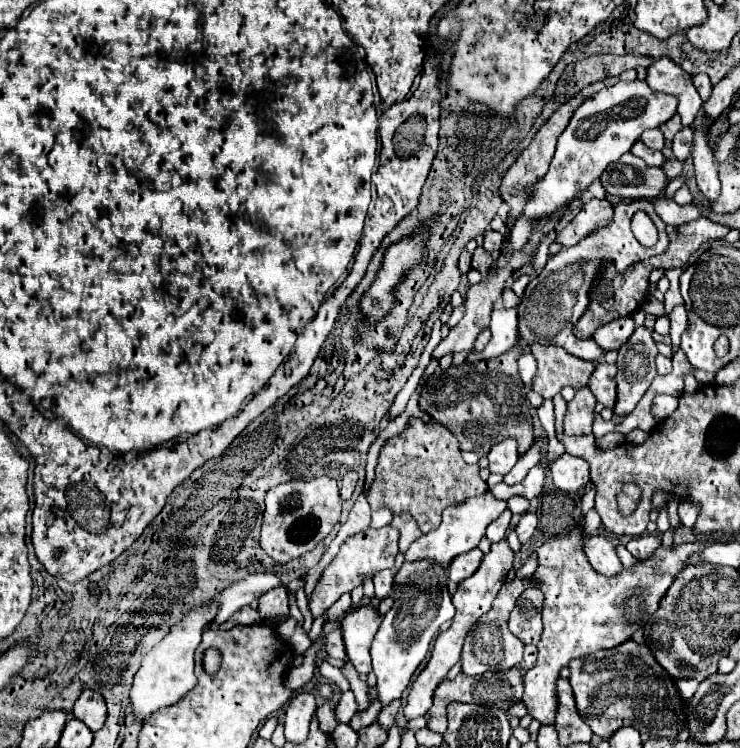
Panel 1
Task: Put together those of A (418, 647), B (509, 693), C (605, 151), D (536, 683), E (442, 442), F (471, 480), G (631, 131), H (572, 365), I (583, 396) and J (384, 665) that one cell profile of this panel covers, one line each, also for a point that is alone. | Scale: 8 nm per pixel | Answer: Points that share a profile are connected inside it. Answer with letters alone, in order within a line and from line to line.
A J
B
C G
D
E F
H
I

